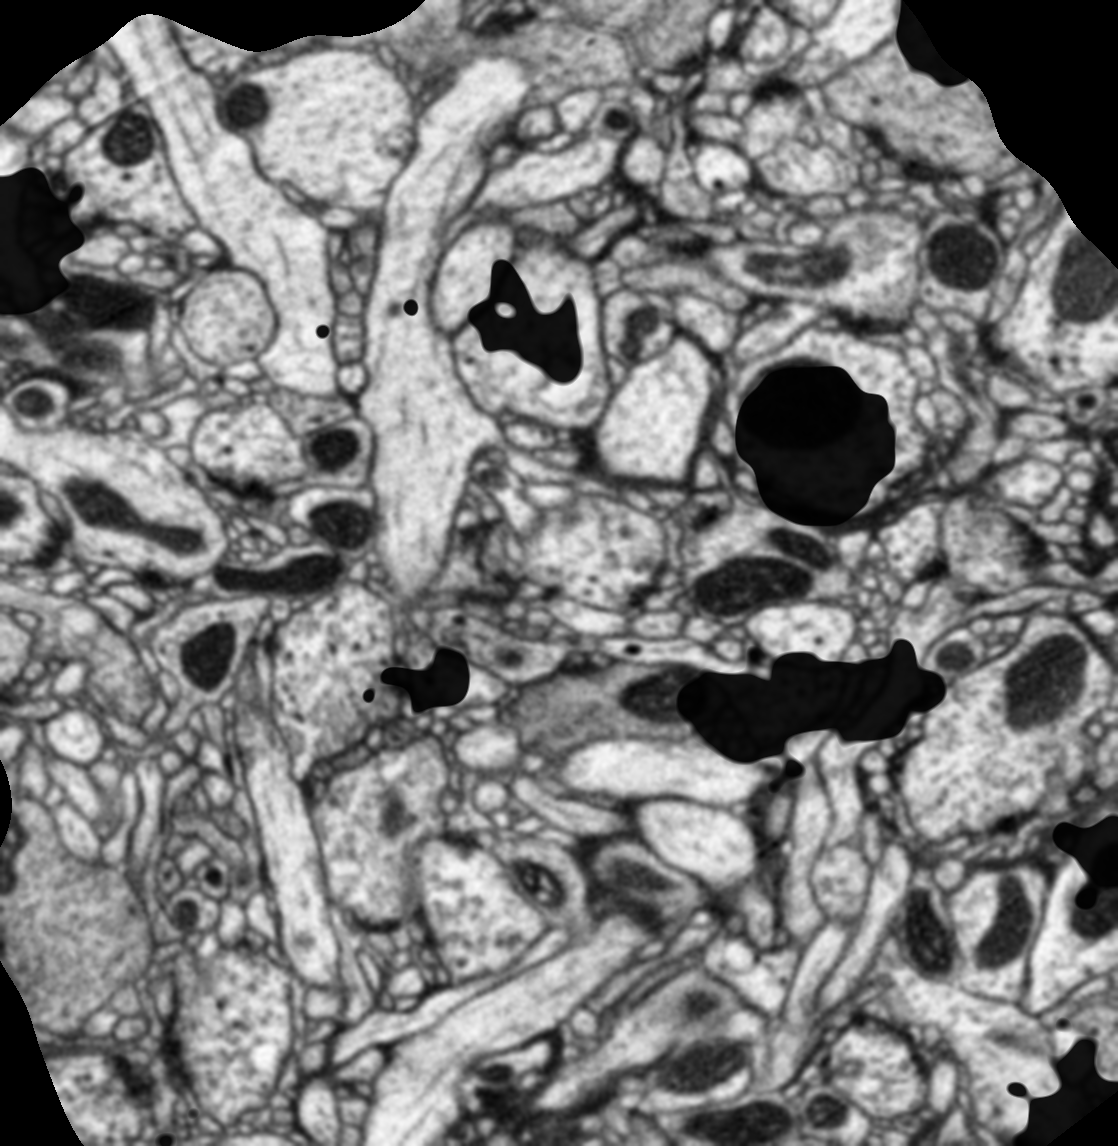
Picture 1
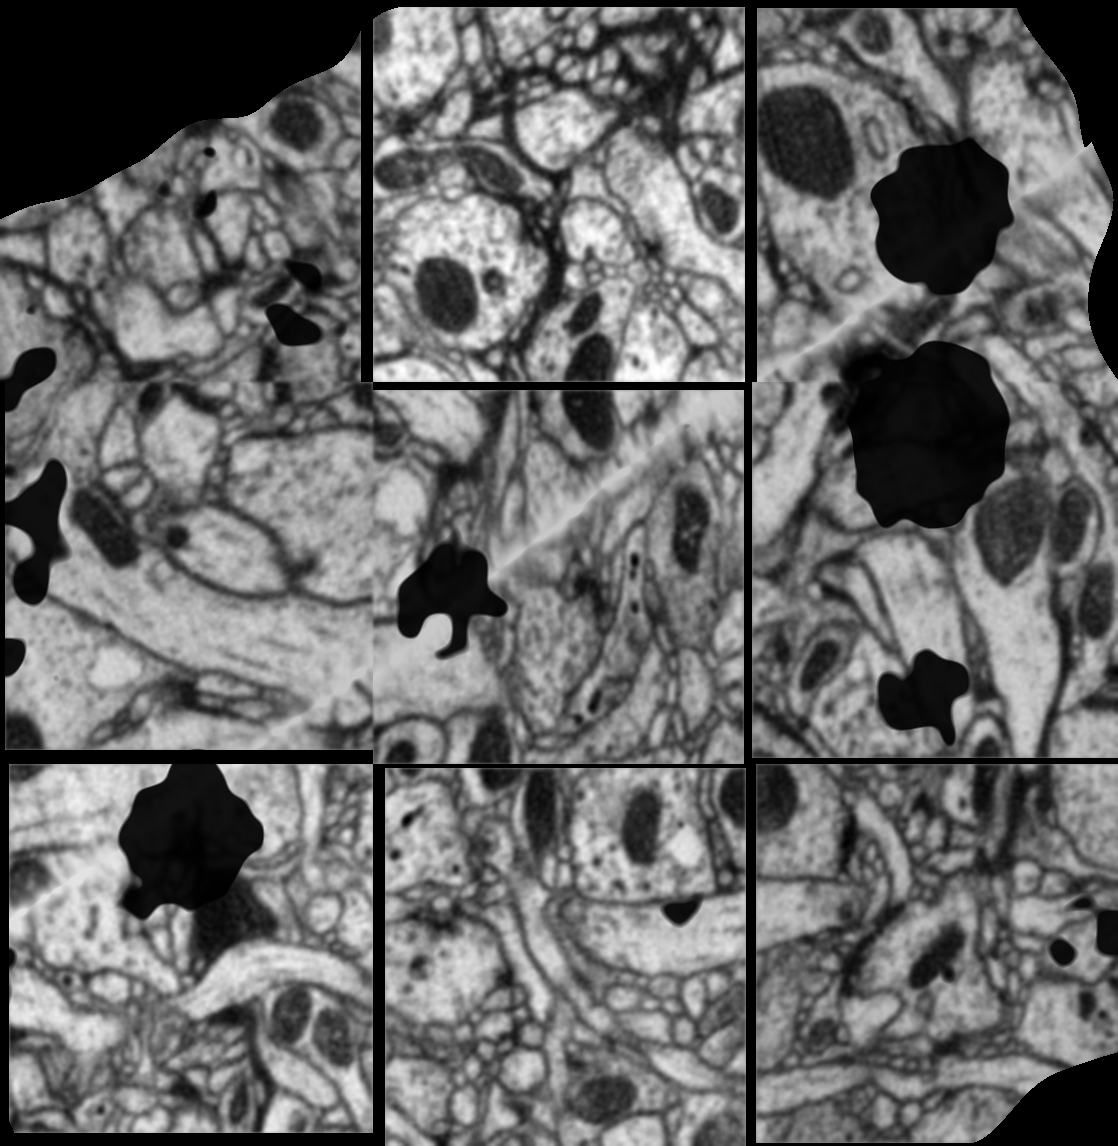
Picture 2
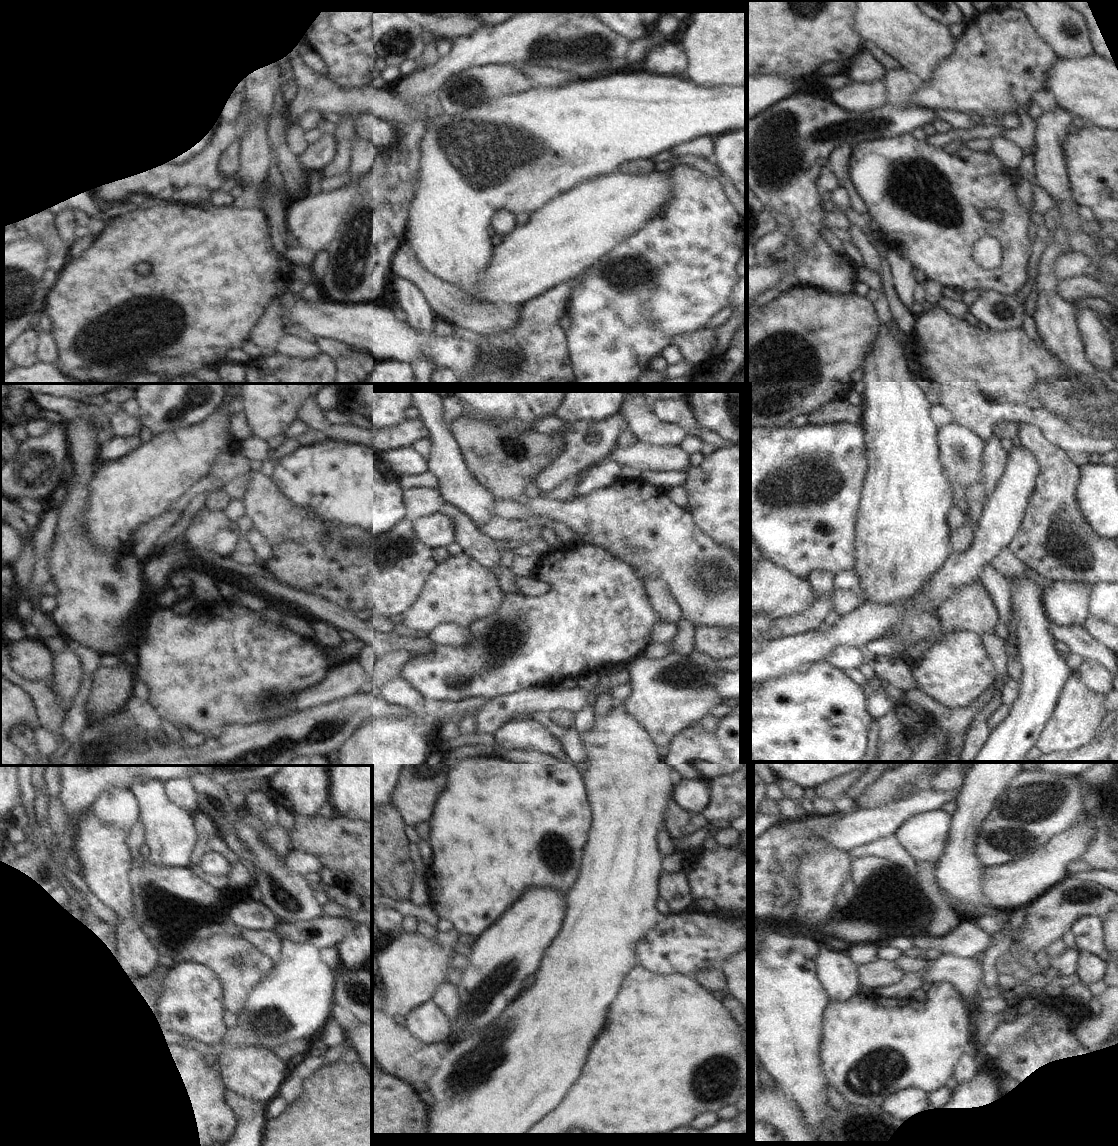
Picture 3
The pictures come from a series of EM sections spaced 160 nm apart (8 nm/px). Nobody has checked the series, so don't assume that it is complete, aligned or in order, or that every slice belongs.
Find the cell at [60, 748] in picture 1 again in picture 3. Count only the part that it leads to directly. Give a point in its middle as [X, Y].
[1099, 495]

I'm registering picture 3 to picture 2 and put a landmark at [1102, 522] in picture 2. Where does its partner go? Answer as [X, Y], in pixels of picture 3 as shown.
[494, 58]

